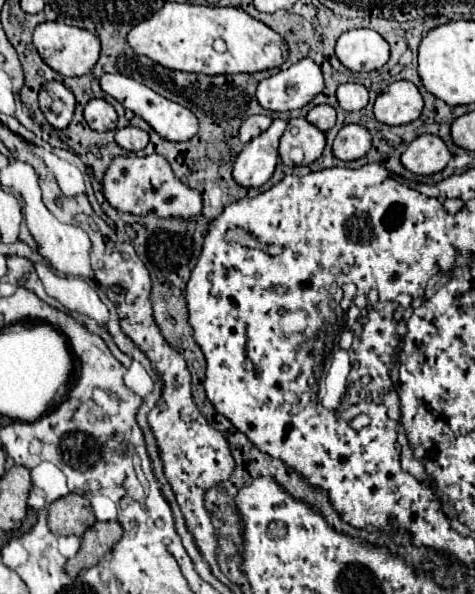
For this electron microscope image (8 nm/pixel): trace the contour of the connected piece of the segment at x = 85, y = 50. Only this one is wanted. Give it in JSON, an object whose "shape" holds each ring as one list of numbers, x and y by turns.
{"shape":[[56,22,38,24,34,30,32,42,40,58,62,76,84,76,92,72,92,68,98,62,98,54,100,54,100,40,92,32,82,30,82,28,72,28,68,24,56,24]]}

